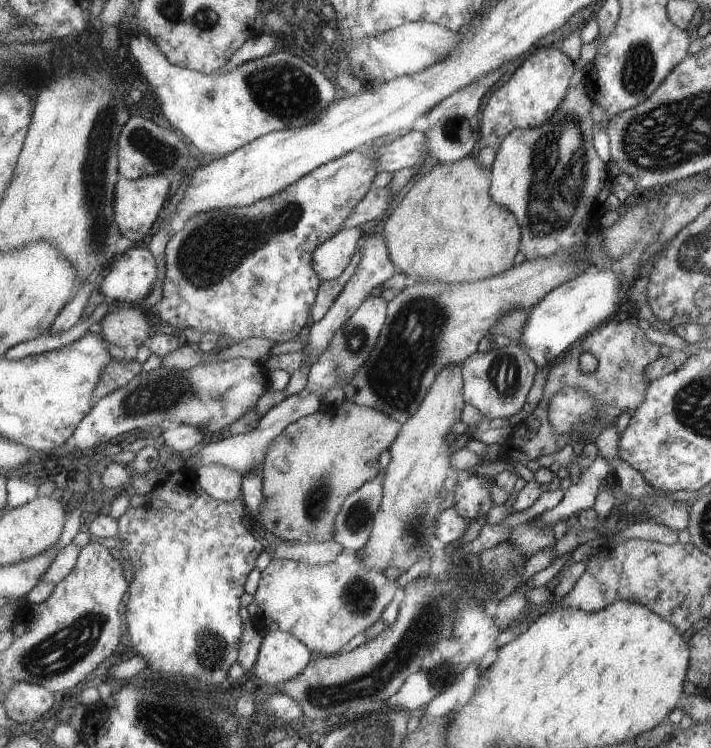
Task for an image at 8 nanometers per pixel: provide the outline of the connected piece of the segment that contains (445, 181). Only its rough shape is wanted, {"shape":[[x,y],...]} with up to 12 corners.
{"shape":[[473,154],[426,166],[385,230],[398,271],[513,267],[522,227]]}

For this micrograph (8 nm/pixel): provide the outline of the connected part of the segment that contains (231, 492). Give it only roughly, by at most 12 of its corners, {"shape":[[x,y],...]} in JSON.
{"shape":[[212,465],[196,472],[199,485],[217,501],[242,497],[242,473]]}

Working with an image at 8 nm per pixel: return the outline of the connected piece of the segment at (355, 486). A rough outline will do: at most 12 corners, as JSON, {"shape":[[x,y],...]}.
{"shape":[[345,399],[263,470],[267,535],[327,543],[402,425]]}

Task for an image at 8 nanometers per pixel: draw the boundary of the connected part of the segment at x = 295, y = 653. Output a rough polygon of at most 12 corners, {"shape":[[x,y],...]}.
{"shape":[[268,628],[253,672],[276,686],[315,658],[288,631]]}

